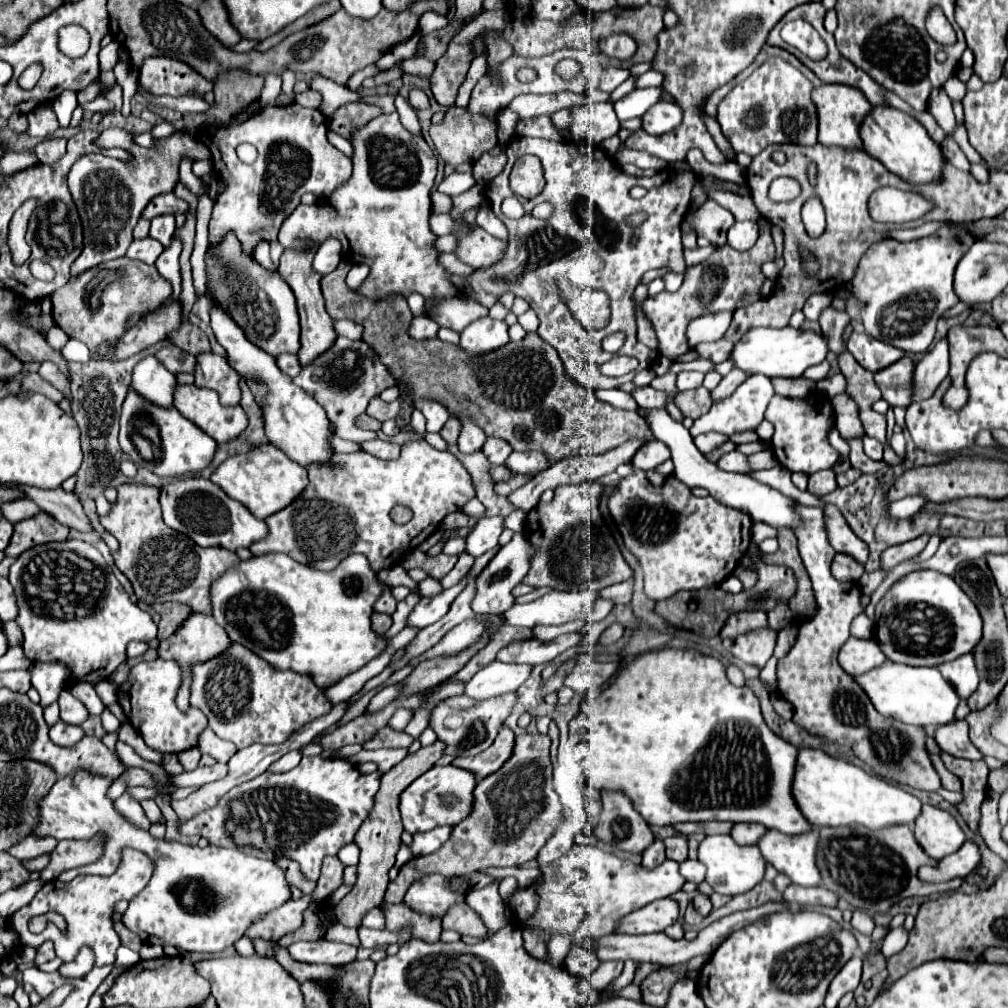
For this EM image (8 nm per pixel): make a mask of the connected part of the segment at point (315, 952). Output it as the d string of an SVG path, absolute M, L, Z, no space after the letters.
M325 939L317 941L297 941L289 947L289 953L297 961L307 963L329 963L329 965L345 965L355 961L357 947L345 943L331 943Z

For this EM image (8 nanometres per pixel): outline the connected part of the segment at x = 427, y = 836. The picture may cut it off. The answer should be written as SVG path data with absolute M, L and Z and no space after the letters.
M437 827L437 829L429 831L429 833L419 833L419 835L413 837L413 843L409 847L411 847L413 855L433 853L449 839L451 831L453 831L453 827Z

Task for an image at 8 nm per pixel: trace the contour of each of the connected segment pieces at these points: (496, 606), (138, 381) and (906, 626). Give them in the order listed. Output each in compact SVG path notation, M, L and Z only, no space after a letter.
M523 531L513 535L513 539L505 547L501 547L495 553L495 557L489 561L489 565L479 573L479 577L477 577L477 593L475 593L473 601L471 601L471 609L475 613L479 613L479 615L485 615L485 613L487 615L501 615L507 609L511 609L511 605L515 601L515 597L511 595L511 589L515 585L519 585L521 579L525 577L525 573L529 571L529 561L531 561L535 551L537 549L527 541Z
M147 355L137 363L131 385L147 401L153 401L159 407L173 407L173 389L177 379L165 369L165 365L161 365L161 361L155 359L155 355Z
M913 571L901 577L877 603L875 617L875 637L887 659L913 667L937 667L971 653L983 631L973 601L953 577L937 571Z

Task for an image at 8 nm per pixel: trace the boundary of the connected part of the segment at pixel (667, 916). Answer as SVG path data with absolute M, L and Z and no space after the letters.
M657 899L625 917L621 917L621 929L619 933L629 935L643 935L643 933L657 933L665 931L671 923L675 923L679 917L679 907L673 899Z

